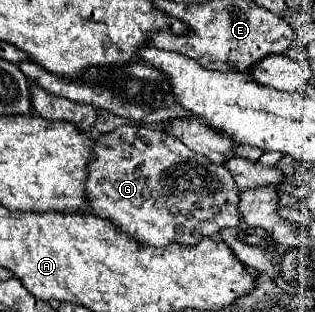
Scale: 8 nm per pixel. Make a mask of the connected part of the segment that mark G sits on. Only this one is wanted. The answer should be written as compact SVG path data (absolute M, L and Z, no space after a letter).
M124 125L118 131L96 139L86 185L92 213L110 219L124 233L132 235L144 245L166 247L168 243L180 243L192 247L204 237L216 237L222 229L236 227L240 219L240 189L234 183L232 173L224 165L210 163L210 159L190 151L180 139L162 129Z

